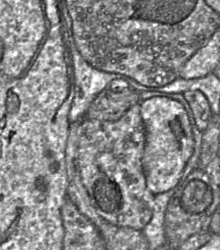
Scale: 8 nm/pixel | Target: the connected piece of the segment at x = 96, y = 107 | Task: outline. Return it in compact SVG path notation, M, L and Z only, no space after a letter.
M132 88L121 92L102 90L90 104L86 118L98 121L116 121L133 105L141 102L142 92Z

